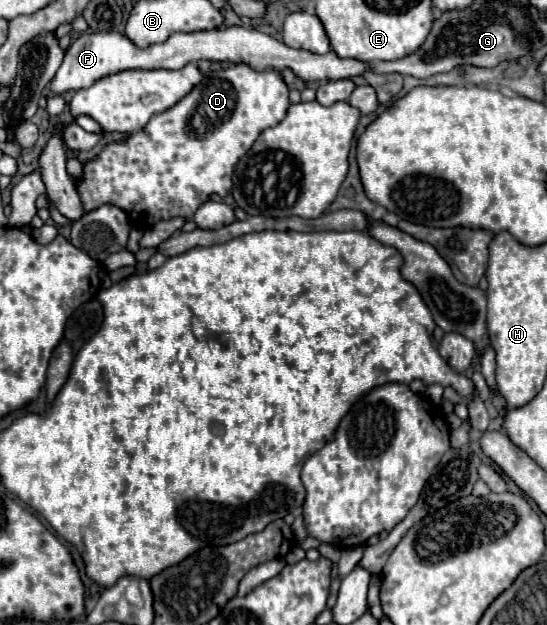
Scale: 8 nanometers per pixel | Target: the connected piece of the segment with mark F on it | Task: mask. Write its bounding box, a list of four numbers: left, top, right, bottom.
[51,26,367,94]

